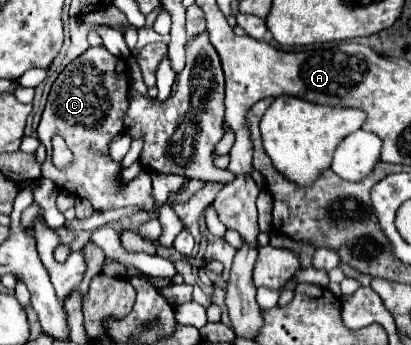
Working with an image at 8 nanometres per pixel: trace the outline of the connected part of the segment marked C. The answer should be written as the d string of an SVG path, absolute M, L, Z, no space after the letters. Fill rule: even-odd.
M89 48L69 66L65 66L65 70L53 82L45 112L37 128L39 140L47 148L47 158L43 162L43 178L53 180L59 190L71 192L77 198L87 198L95 210L113 210L133 204L139 204L145 210L155 208L149 172L141 172L131 182L123 182L121 162L115 162L109 156L111 140L123 132L123 116L129 104L127 90L127 62L123 58L113 56L105 48ZM53 136L61 136L73 152L73 164L67 170L57 170L51 162Z

